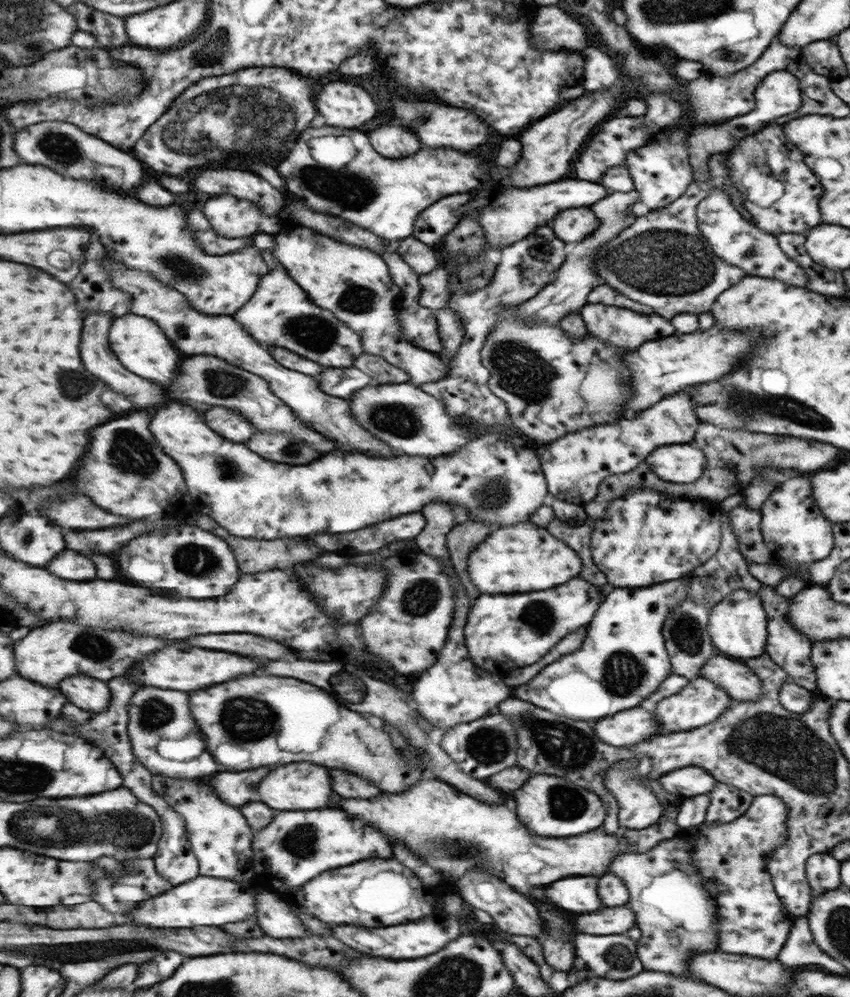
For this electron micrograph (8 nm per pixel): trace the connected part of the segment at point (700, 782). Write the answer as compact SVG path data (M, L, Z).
M697 765L675 769L658 777L662 788L679 798L689 798L699 794L707 795L716 783L714 778Z

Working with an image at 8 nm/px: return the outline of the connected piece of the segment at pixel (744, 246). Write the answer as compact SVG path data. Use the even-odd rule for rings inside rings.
M711 188L711 193L706 199L698 203L697 225L715 256L725 260L727 264L741 268L749 276L774 278L786 281L789 285L806 286L808 280L802 267L785 258L786 253L778 244L777 236L766 233L755 227L752 221L743 219L731 204L731 196L725 188Z

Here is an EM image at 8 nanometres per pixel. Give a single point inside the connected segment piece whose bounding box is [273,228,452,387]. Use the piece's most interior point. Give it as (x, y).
(356, 284)

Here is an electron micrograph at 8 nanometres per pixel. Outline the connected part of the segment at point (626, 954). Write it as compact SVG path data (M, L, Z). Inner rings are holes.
M575 933L572 939L575 956L585 964L589 972L607 980L625 980L643 970L637 955L637 942L624 934L595 936L590 933Z

